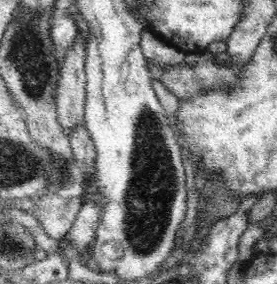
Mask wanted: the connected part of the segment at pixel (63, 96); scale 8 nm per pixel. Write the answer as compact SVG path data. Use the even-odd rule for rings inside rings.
M80 31L80 34L76 36L76 41L67 48L63 63L59 68L55 101L57 102L58 121L68 138L76 125L84 125L85 122L87 76L84 41L84 36Z

